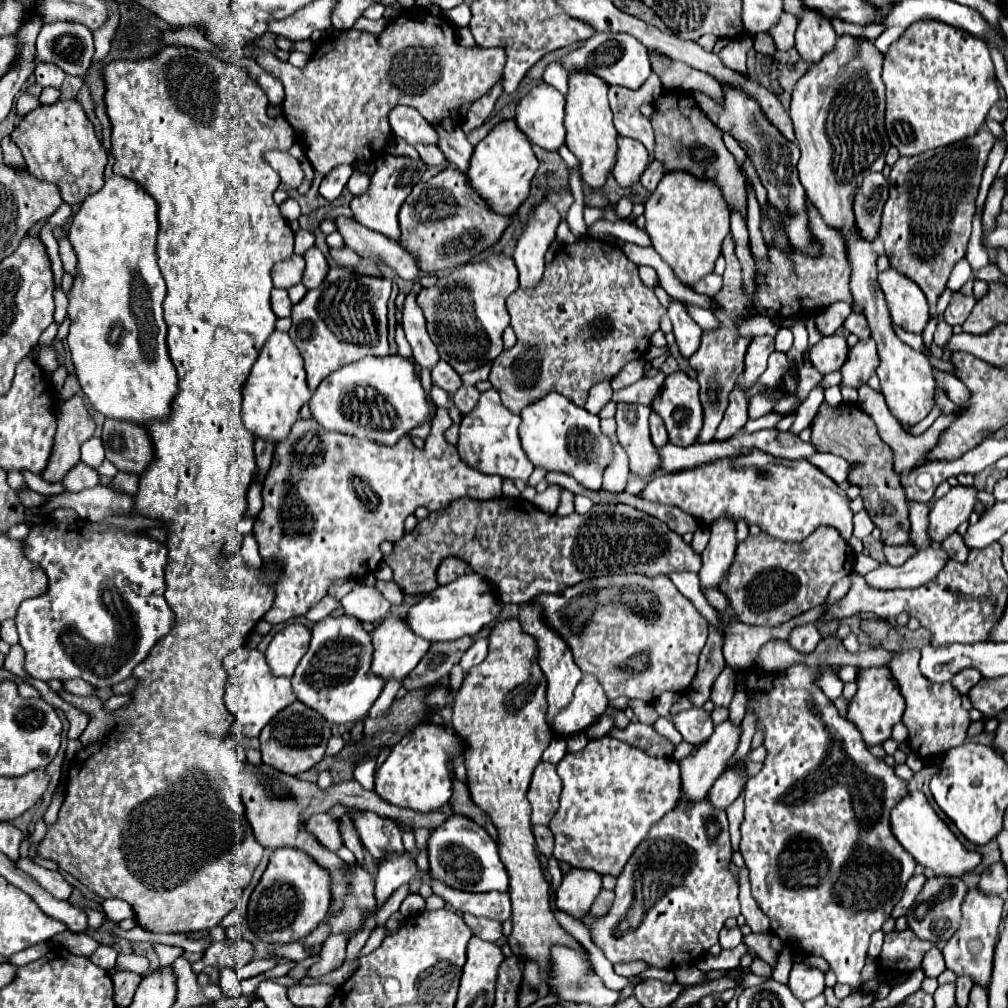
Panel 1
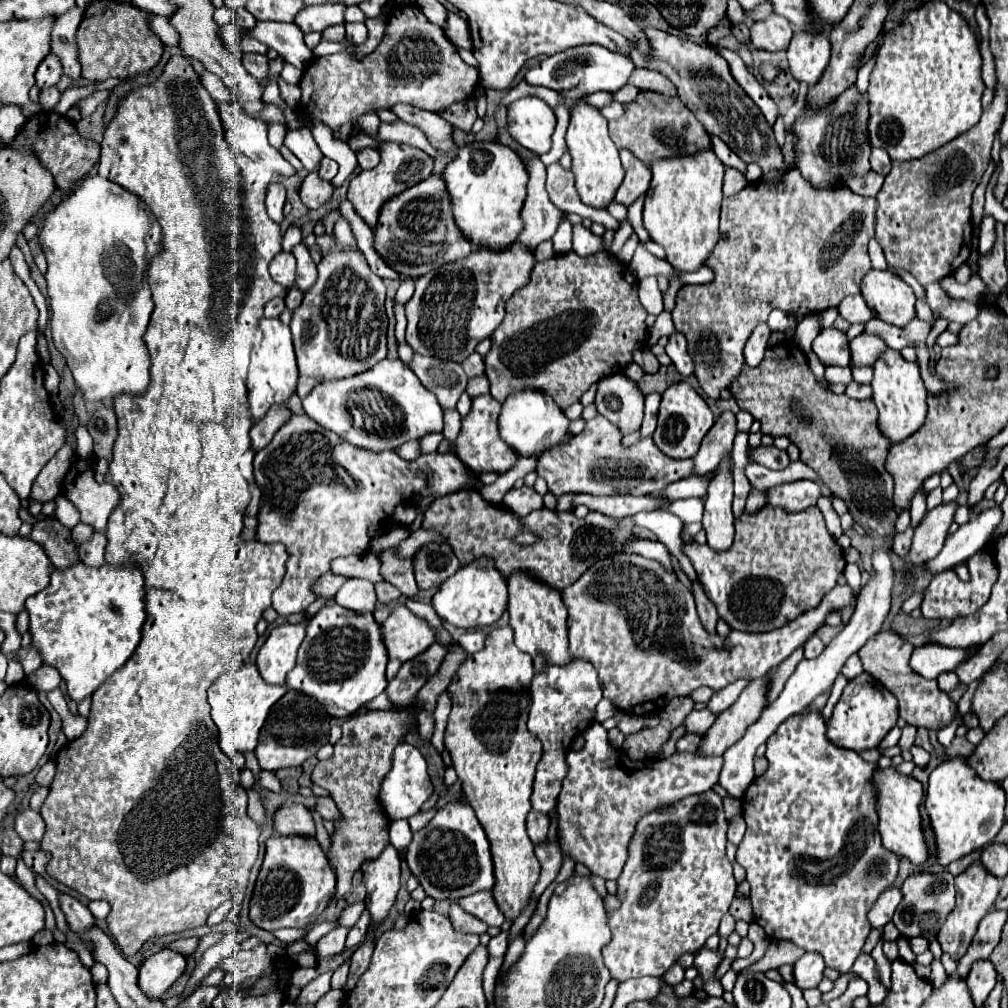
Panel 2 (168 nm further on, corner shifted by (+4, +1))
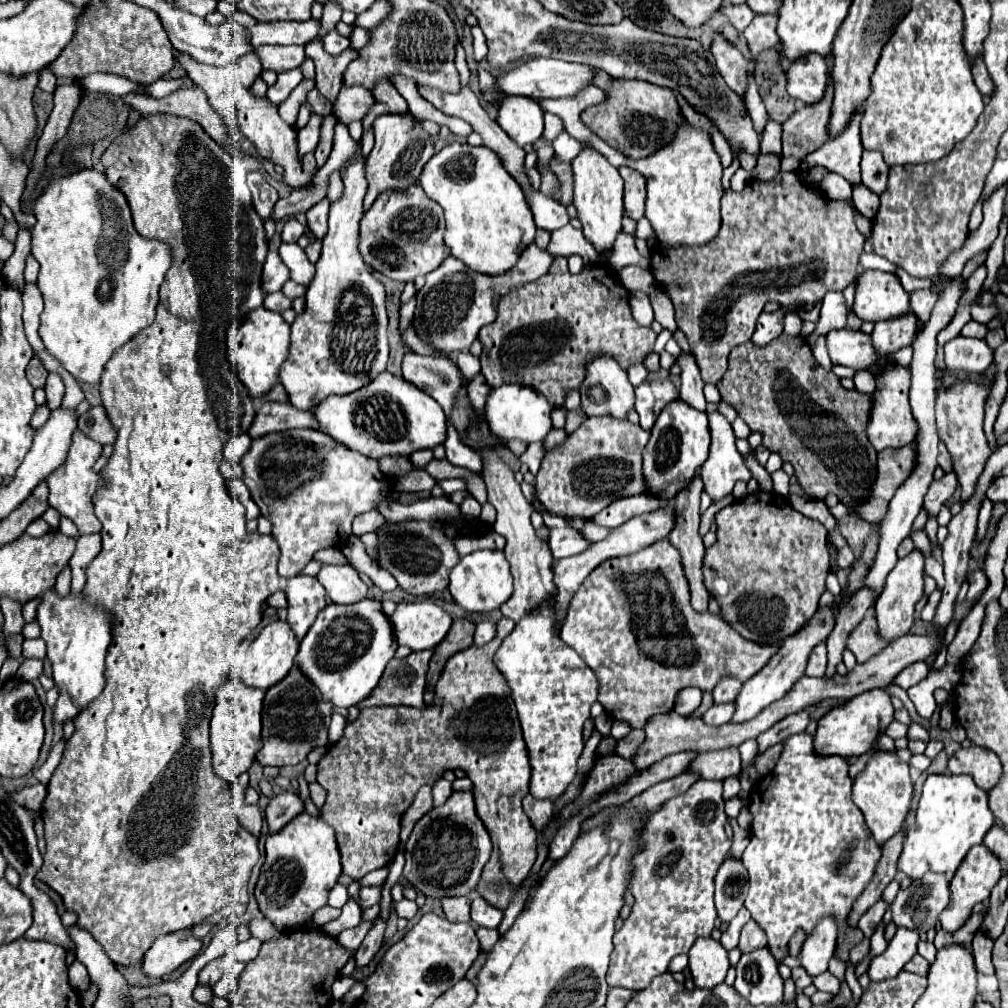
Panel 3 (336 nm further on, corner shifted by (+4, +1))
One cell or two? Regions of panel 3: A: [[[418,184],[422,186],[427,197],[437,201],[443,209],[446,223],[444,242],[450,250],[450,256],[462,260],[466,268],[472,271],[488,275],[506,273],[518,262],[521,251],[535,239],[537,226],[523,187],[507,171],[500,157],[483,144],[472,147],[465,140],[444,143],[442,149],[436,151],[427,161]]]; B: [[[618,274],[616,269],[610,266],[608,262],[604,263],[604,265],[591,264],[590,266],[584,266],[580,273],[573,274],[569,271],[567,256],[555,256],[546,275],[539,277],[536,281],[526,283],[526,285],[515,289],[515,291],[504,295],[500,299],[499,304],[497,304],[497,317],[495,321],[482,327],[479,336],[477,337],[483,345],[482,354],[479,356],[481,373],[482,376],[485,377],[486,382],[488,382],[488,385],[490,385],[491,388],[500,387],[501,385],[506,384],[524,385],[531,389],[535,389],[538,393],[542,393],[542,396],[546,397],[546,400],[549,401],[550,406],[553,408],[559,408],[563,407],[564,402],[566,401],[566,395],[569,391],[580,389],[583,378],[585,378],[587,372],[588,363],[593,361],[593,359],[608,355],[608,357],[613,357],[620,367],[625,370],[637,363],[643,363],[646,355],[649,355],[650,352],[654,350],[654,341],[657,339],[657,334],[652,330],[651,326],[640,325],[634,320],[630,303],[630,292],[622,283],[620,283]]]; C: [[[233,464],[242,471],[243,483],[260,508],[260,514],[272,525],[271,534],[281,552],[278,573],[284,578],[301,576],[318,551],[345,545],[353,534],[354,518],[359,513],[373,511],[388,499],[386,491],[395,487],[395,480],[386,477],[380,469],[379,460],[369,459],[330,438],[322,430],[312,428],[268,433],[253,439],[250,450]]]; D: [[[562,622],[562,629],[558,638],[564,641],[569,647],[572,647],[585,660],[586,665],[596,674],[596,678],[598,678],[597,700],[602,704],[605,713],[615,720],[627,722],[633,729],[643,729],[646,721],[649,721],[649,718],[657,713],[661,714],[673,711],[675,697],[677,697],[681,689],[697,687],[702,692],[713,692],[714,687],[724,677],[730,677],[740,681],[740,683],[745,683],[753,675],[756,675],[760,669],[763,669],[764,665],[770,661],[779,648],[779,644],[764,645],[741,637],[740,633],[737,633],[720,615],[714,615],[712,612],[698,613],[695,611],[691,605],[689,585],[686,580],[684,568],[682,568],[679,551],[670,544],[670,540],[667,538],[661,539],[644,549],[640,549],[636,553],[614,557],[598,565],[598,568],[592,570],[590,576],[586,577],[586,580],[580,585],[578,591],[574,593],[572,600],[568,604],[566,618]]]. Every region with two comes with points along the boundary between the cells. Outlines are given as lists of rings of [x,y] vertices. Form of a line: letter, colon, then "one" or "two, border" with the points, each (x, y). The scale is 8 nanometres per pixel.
A: one
B: one
C: one
D: one

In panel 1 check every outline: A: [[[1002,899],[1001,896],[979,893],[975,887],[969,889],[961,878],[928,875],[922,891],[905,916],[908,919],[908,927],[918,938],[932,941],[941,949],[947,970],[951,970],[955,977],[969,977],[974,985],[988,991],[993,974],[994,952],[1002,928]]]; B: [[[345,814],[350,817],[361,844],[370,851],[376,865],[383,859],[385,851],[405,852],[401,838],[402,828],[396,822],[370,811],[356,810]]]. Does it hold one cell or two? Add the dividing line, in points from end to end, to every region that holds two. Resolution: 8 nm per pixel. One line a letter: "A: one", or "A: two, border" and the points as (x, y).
A: two, border (969, 889), (961, 902), (959, 926), (942, 949)
B: one

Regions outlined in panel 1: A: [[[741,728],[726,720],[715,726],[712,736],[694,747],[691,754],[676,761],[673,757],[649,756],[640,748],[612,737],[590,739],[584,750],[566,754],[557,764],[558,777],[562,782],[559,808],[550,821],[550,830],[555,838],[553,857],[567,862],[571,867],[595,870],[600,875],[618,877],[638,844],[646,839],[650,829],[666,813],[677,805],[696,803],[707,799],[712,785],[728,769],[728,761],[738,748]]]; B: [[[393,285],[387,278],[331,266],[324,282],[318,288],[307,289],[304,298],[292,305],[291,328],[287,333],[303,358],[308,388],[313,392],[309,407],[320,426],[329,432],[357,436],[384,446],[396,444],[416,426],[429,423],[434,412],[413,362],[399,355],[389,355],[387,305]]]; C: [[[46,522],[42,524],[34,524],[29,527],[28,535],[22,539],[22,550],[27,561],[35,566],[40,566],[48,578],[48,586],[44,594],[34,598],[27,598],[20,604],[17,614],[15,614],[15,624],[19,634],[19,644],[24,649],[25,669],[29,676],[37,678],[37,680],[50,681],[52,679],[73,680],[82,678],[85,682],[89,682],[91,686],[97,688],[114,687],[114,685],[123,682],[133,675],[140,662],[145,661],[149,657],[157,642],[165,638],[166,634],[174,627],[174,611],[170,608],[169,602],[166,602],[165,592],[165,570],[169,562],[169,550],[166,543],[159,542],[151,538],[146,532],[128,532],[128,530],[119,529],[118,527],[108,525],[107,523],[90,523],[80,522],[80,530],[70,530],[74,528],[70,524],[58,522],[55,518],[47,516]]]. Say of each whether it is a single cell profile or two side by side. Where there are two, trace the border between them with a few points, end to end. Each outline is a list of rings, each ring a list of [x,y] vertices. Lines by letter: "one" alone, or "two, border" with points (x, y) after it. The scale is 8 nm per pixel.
A: two, border (678, 761), (680, 777), (679, 804)
B: two, border (388, 355), (376, 356), (368, 354), (355, 361), (346, 363), (332, 371), (313, 392)
C: one

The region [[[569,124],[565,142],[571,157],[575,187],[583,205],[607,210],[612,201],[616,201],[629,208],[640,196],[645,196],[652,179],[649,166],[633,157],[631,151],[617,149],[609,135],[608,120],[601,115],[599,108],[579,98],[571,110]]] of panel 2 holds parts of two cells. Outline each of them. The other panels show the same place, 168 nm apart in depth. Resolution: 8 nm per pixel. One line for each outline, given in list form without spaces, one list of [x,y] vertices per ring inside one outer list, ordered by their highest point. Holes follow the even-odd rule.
[[[579,98],[571,110],[569,124],[565,142],[571,157],[571,171],[578,196],[583,205],[607,210],[612,201],[615,201],[615,195],[625,176],[619,150],[609,135],[608,120],[601,115],[599,108],[592,107],[583,98]]]
[[[627,149],[619,150],[619,157],[625,176],[624,182],[617,190],[615,201],[629,208],[640,196],[645,196],[648,192],[652,173],[649,166],[633,157],[633,153]]]

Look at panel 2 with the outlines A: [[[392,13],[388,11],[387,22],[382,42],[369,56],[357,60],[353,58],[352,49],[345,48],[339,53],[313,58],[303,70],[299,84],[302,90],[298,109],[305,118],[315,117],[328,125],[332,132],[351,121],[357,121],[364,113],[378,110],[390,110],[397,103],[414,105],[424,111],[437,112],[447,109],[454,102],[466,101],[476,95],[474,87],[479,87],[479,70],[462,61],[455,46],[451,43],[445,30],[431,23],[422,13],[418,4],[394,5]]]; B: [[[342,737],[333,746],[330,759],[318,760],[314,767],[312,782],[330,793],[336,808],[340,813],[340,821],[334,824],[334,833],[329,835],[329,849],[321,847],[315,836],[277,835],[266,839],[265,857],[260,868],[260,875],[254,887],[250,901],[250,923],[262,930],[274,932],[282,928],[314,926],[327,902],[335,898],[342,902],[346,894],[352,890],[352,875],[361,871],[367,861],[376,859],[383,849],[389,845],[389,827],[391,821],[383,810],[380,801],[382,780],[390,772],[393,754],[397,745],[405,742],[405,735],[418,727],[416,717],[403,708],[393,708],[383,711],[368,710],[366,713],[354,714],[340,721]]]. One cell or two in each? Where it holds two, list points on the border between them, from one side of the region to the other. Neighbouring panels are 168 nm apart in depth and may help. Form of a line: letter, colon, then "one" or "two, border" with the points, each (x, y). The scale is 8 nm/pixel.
A: one
B: two, border (326, 850), (327, 858), (336, 876), (335, 897)

